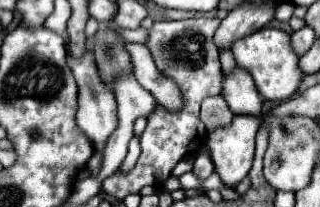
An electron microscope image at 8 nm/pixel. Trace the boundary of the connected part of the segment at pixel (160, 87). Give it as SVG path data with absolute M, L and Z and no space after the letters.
M127 44L127 50L131 52L133 60L133 74L137 82L155 96L157 104L163 106L167 112L179 112L185 106L185 96L179 84L175 84L171 78L163 76L149 52L147 46L141 44Z

